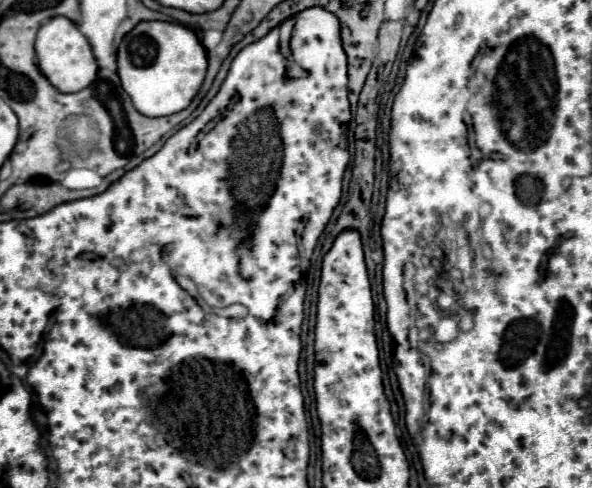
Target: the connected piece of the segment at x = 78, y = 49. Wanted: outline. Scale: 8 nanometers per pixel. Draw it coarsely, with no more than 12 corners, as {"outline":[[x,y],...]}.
{"outline":[[66,17],[40,27],[40,71],[62,93],[98,73],[90,43]]}

